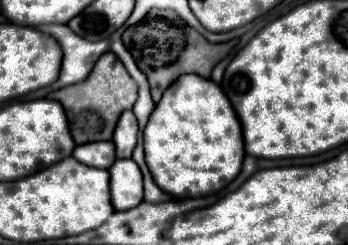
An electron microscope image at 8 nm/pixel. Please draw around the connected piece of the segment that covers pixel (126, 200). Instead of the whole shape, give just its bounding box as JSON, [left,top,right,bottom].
[111,158,143,210]

